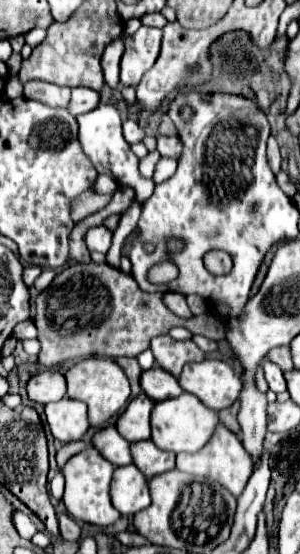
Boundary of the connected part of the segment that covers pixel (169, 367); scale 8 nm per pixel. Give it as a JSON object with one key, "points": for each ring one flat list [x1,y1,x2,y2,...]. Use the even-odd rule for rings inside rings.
{"points":[[159,335,151,341,151,351,161,369,179,377,183,365,205,361,205,353,193,341,175,341,169,335]]}

